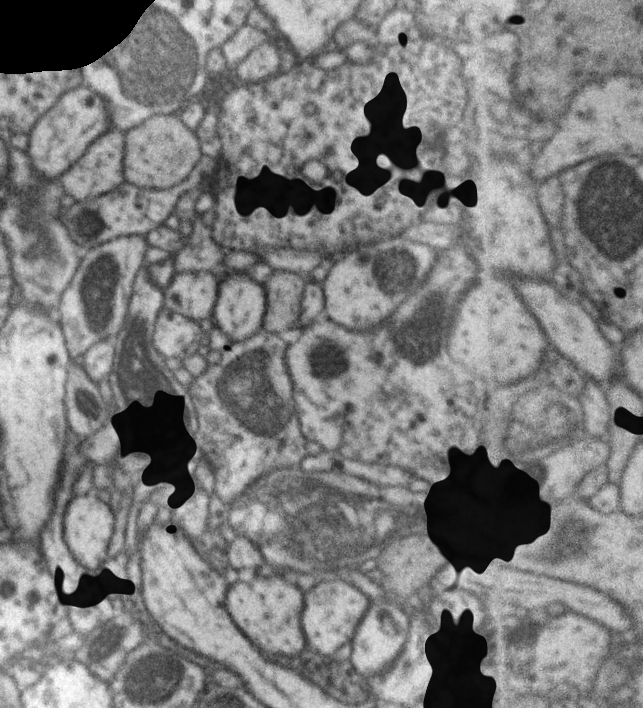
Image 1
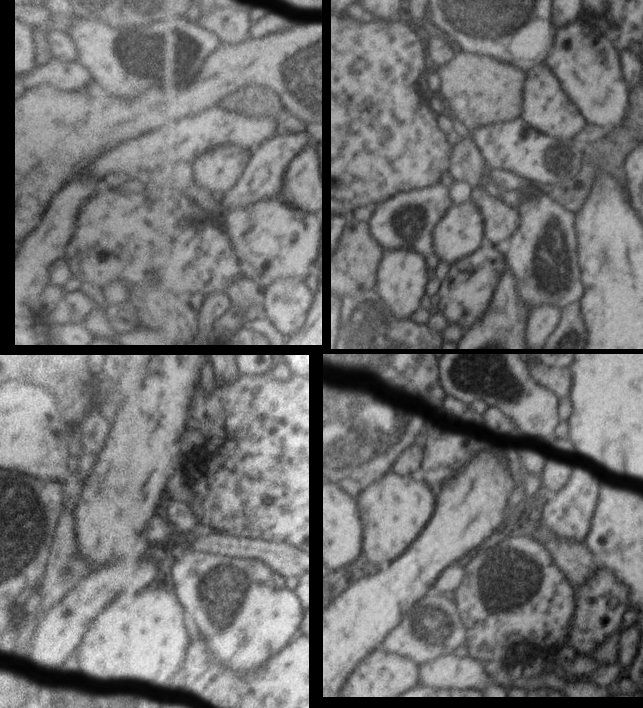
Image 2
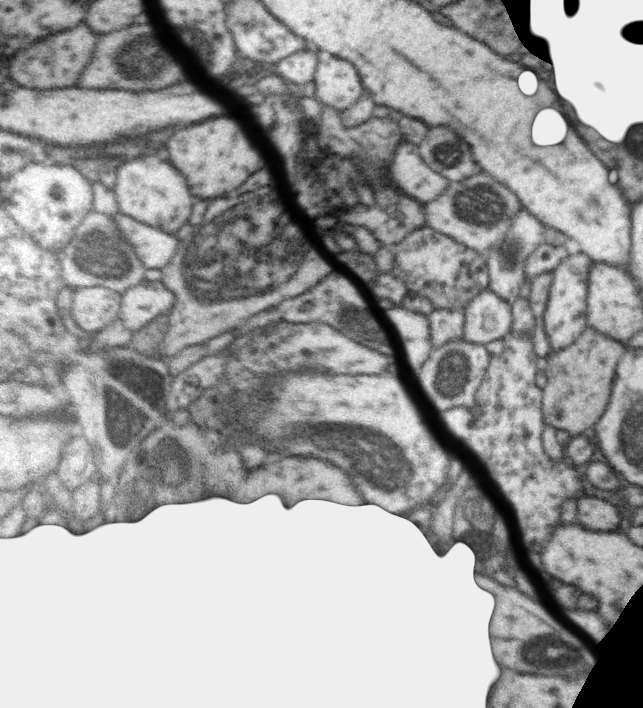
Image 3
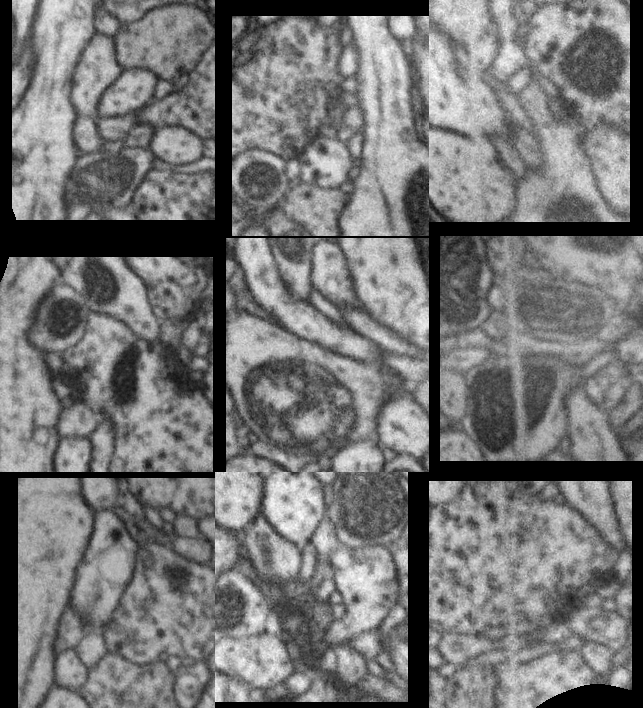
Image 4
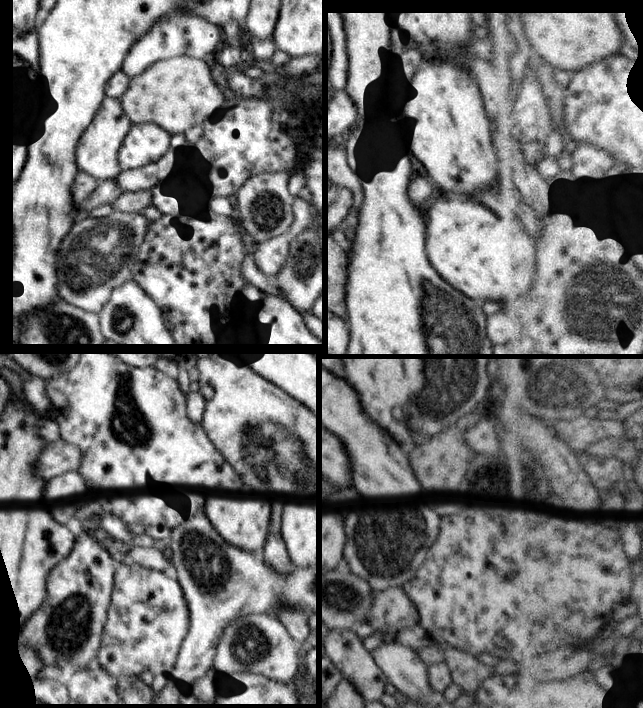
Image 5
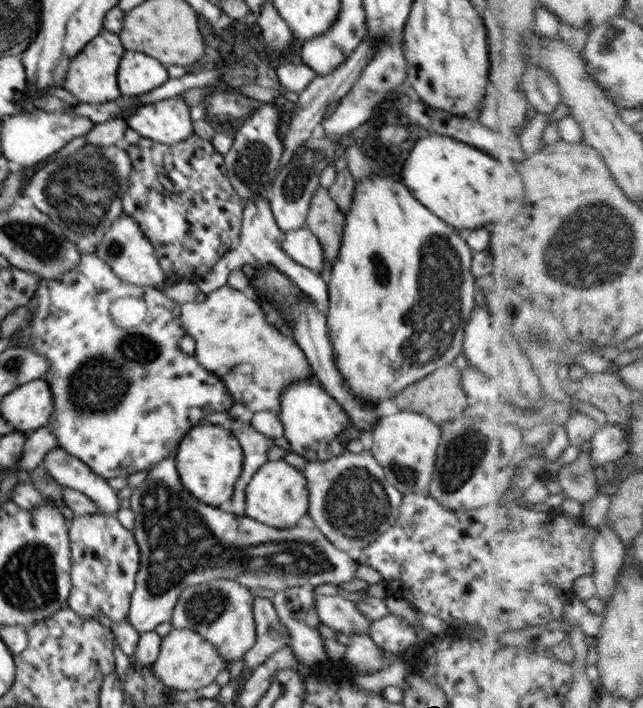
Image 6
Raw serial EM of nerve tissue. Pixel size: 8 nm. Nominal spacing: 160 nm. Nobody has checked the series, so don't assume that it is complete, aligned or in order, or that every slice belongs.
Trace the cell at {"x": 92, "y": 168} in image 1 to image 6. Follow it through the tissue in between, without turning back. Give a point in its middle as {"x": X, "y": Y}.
{"x": 93, "y": 77}

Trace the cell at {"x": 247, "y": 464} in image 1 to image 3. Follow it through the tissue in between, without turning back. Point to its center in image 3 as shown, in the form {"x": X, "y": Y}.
{"x": 344, "y": 300}

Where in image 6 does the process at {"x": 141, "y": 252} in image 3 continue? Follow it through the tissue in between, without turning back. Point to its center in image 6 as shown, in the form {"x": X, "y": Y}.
{"x": 318, "y": 429}

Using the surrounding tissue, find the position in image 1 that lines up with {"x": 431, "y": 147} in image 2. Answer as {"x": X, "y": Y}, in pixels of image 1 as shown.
{"x": 207, "y": 207}

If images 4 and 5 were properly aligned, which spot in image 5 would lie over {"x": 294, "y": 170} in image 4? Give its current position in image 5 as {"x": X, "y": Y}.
{"x": 301, "y": 198}

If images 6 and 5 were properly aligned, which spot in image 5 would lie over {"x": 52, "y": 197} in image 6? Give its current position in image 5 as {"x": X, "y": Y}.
{"x": 54, "y": 281}

